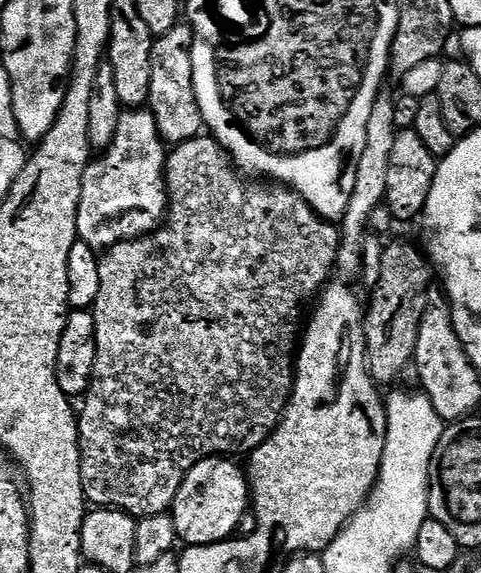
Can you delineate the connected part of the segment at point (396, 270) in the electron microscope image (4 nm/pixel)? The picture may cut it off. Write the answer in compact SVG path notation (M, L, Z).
M397 240L389 244L381 252L381 265L377 268L377 285L373 288L373 297L364 309L365 313L365 364L369 368L369 377L374 384L384 386L394 380L400 381L401 372L413 362L415 354L415 338L419 338L419 322L423 318L423 310L429 301L431 287L431 268L423 255L422 249L405 240Z

